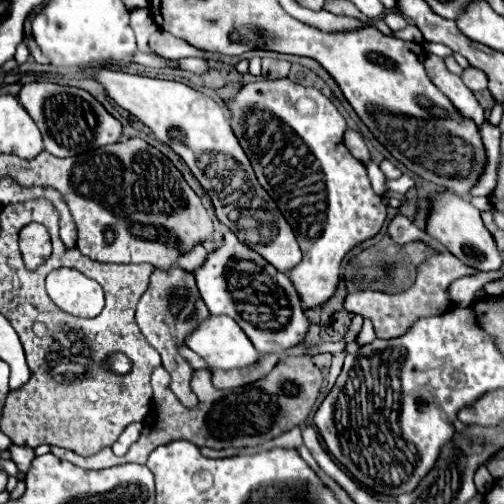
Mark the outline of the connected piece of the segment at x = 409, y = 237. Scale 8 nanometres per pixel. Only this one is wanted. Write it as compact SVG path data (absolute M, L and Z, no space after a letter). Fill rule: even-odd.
M398 213L394 217L394 221L388 225L388 235L398 243L398 245L404 245L408 241L426 241L428 237L424 235L424 231L420 231L412 221L408 221L402 213Z

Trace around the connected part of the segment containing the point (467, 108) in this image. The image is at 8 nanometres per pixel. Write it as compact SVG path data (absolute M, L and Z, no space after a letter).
M428 55L426 61L424 61L424 65L426 65L426 73L428 73L430 81L452 101L454 109L464 119L470 119L478 127L482 127L482 123L486 119L484 119L484 111L482 111L480 103L476 101L474 93L462 83L462 79L446 69L444 59L436 57L436 55Z

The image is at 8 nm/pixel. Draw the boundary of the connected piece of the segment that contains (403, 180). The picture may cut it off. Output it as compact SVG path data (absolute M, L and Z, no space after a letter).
M402 175L402 177L396 179L396 181L388 181L388 187L390 187L390 191L404 195L410 187L414 187L414 179L412 179L410 175Z

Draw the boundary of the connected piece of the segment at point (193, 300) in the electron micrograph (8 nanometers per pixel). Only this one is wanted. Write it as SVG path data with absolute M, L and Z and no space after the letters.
M172 267L172 269L166 269L166 271L154 269L152 277L150 277L150 285L148 285L146 293L142 295L142 299L138 301L138 309L136 309L136 323L142 331L142 335L160 353L162 367L172 377L170 389L178 397L178 401L182 401L186 407L198 405L198 399L190 389L190 379L192 379L194 371L188 365L188 361L178 355L176 347L178 347L178 343L184 343L186 335L190 335L196 329L196 325L200 321L204 321L208 315L210 313L208 313L200 293L198 293L194 275L180 269L180 267Z

